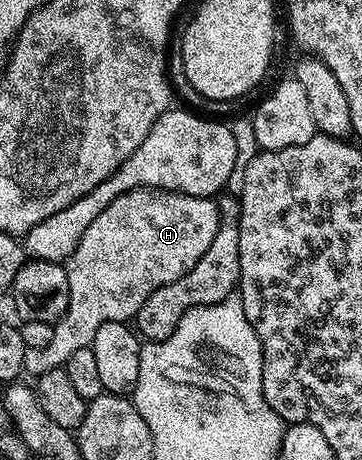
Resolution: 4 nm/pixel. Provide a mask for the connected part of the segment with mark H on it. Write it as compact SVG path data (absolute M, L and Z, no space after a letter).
M137 187L121 193L93 225L85 229L77 249L65 260L71 304L53 325L53 338L41 349L28 347L24 372L31 377L66 367L77 349L91 346L97 329L106 323L134 320L145 297L169 281L177 281L205 257L219 228L219 209L214 198L193 197L180 191Z

